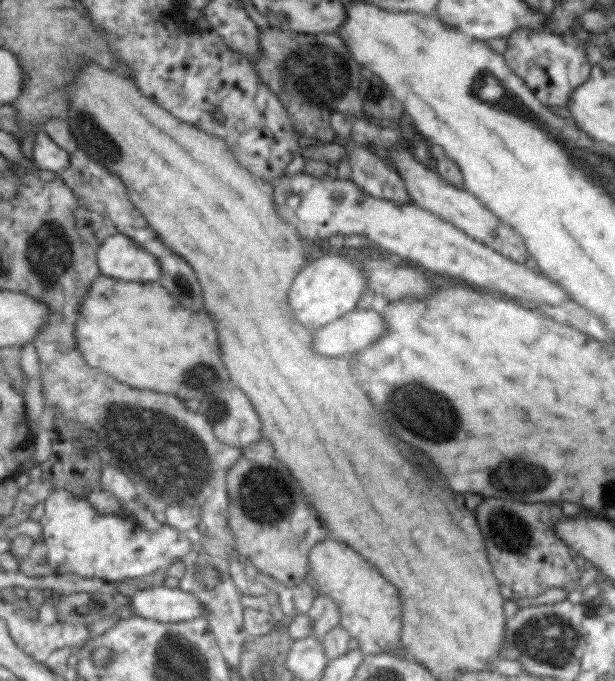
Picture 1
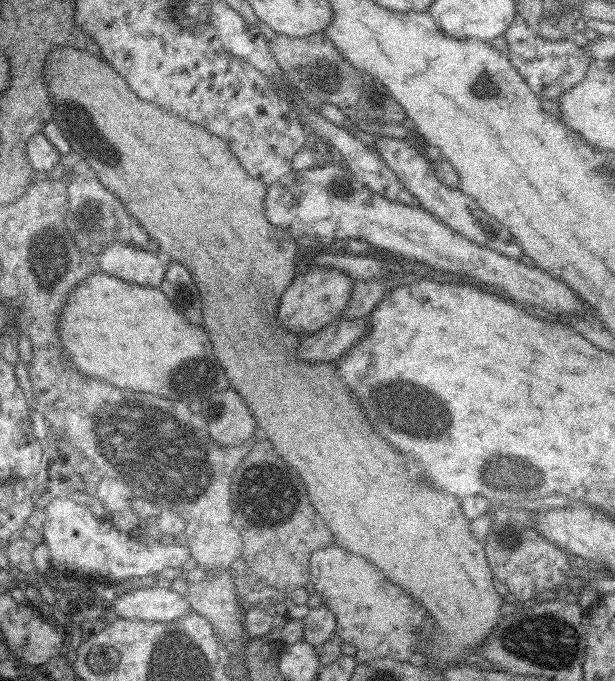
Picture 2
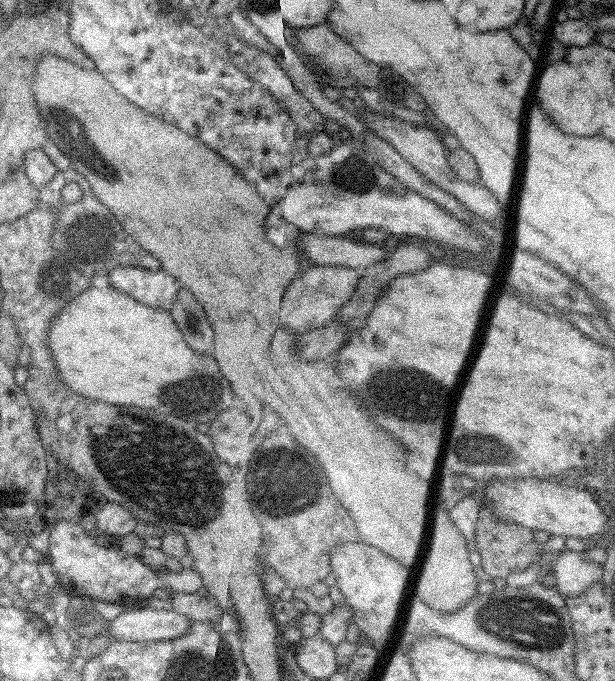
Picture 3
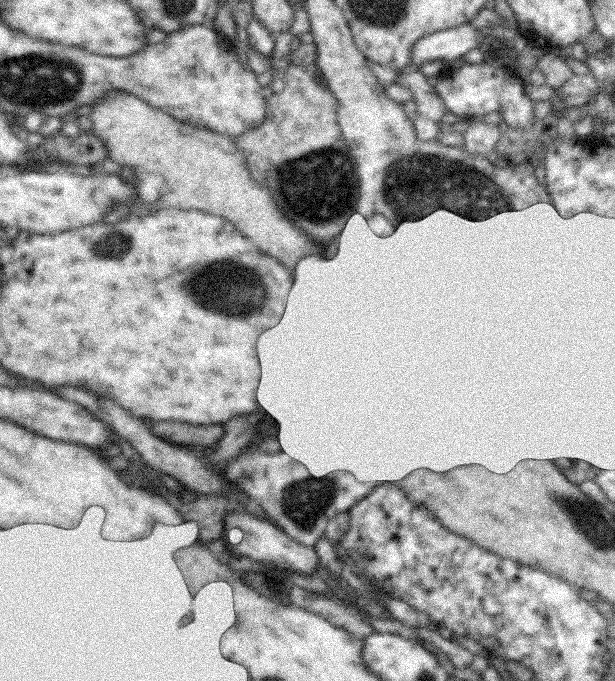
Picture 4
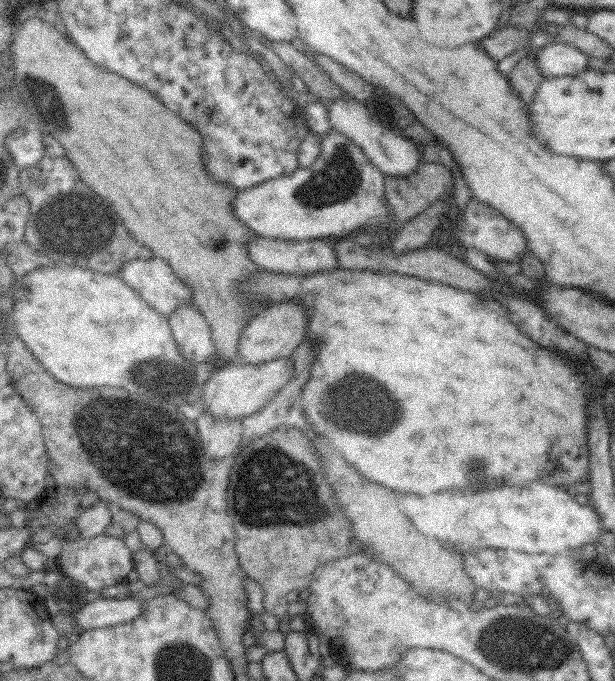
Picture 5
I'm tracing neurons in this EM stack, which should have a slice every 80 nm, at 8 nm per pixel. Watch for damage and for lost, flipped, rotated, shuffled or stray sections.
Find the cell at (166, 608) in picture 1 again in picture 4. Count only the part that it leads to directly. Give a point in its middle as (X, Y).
(452, 42)

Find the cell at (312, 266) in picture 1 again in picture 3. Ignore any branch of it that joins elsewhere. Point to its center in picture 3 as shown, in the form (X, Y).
(311, 302)

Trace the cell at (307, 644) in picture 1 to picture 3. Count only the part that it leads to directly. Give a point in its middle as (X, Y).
(316, 658)

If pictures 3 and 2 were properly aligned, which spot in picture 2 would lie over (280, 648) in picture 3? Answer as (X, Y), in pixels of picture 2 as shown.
(255, 657)

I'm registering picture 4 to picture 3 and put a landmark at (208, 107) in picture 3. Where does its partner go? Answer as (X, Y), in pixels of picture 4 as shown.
(455, 570)

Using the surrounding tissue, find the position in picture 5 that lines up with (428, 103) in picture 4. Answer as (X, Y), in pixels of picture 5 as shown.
(149, 554)

